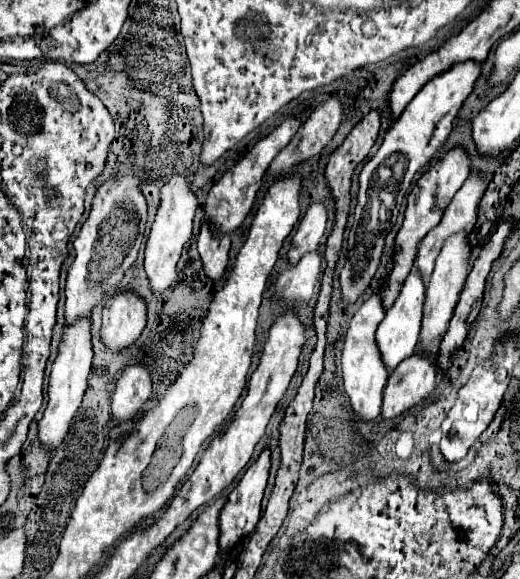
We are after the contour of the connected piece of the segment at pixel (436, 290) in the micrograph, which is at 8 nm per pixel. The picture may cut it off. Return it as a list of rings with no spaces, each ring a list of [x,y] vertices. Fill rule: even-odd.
[[[462,231],[458,235],[452,235],[448,237],[448,241],[444,243],[438,259],[436,259],[436,267],[434,267],[434,273],[428,281],[428,289],[426,289],[426,301],[424,301],[424,317],[422,317],[422,331],[420,331],[420,353],[434,359],[436,355],[432,351],[428,351],[428,345],[432,345],[436,339],[440,339],[446,329],[448,329],[448,323],[454,315],[454,309],[456,309],[456,303],[458,303],[458,297],[460,297],[460,291],[464,287],[464,281],[470,273],[470,257],[472,257],[472,249],[468,247],[468,241],[466,241],[466,233],[468,231]]]

